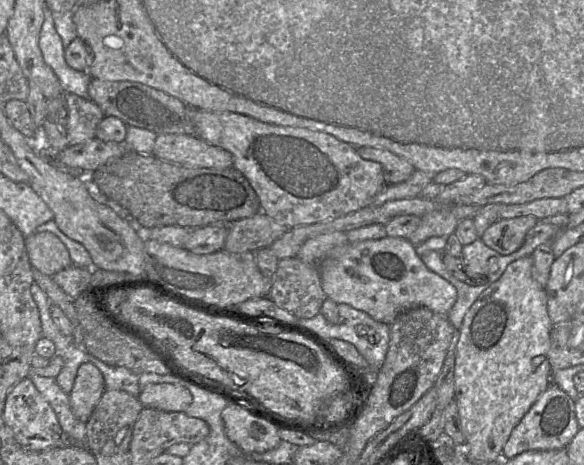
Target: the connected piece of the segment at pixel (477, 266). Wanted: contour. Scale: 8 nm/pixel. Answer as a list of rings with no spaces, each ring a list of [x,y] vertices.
[[[481,237],[477,238],[473,243],[469,245],[465,245],[462,248],[462,258],[464,260],[465,266],[466,266],[466,274],[469,277],[469,279],[473,280],[474,282],[481,282],[482,280],[484,283],[486,282],[486,276],[489,273],[494,273],[490,270],[489,267],[489,259],[493,257],[498,260],[498,266],[499,266],[499,260],[502,257],[501,254],[499,254],[497,251],[489,248],[484,244]]]

